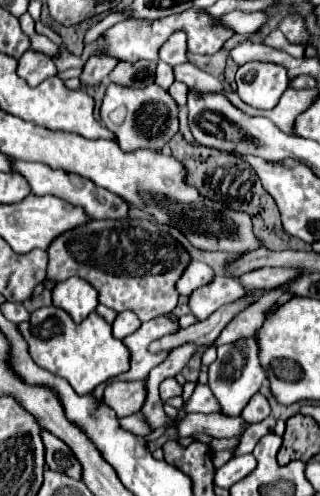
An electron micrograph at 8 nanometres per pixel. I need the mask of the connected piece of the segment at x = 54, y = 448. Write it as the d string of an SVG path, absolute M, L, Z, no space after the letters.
M46 430L42 432L42 442L44 442L44 448L46 448L46 464L56 472L62 472L70 478L80 480L82 468L80 468L78 460L74 458L74 454L70 452L70 448Z

